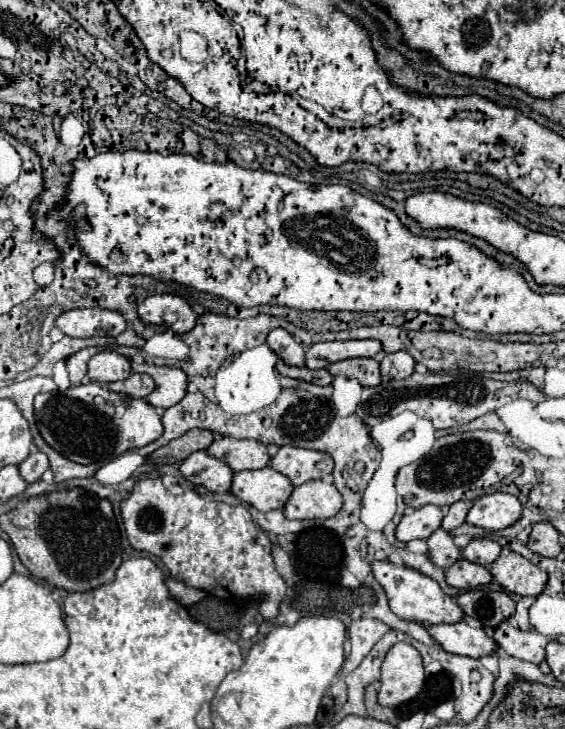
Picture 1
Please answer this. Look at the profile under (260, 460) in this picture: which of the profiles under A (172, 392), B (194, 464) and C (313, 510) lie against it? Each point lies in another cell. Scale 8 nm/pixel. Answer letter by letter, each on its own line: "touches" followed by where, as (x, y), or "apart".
A: apart
B: touches (219, 460)
C: apart

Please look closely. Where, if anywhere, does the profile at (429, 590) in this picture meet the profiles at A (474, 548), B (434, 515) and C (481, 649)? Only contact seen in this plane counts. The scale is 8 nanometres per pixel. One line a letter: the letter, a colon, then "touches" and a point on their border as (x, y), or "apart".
A: apart
B: apart
C: touches (444, 623)

